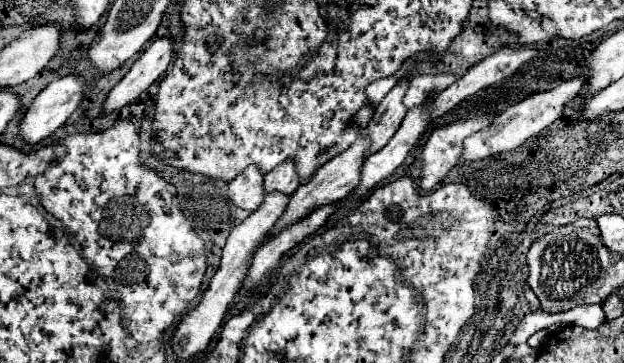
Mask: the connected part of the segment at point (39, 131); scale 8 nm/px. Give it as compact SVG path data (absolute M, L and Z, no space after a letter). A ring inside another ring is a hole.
M65 76L59 80L53 80L45 90L37 94L37 98L31 102L31 106L25 110L21 122L19 122L19 138L27 144L37 144L43 138L51 136L63 122L71 116L71 112L81 104L81 96L87 90L87 82L79 76Z

